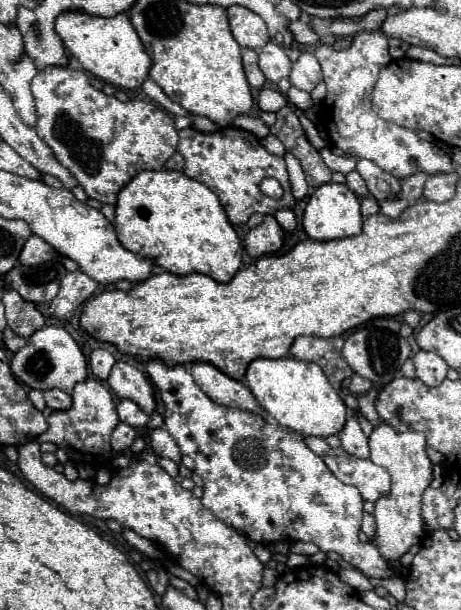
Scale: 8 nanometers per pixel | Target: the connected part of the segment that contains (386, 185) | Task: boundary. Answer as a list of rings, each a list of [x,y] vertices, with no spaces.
[[[358,159],[356,171],[366,181],[374,199],[378,199],[378,201],[380,199],[392,199],[394,195],[400,193],[400,181],[394,175],[382,171],[376,163],[372,163],[368,159]]]

